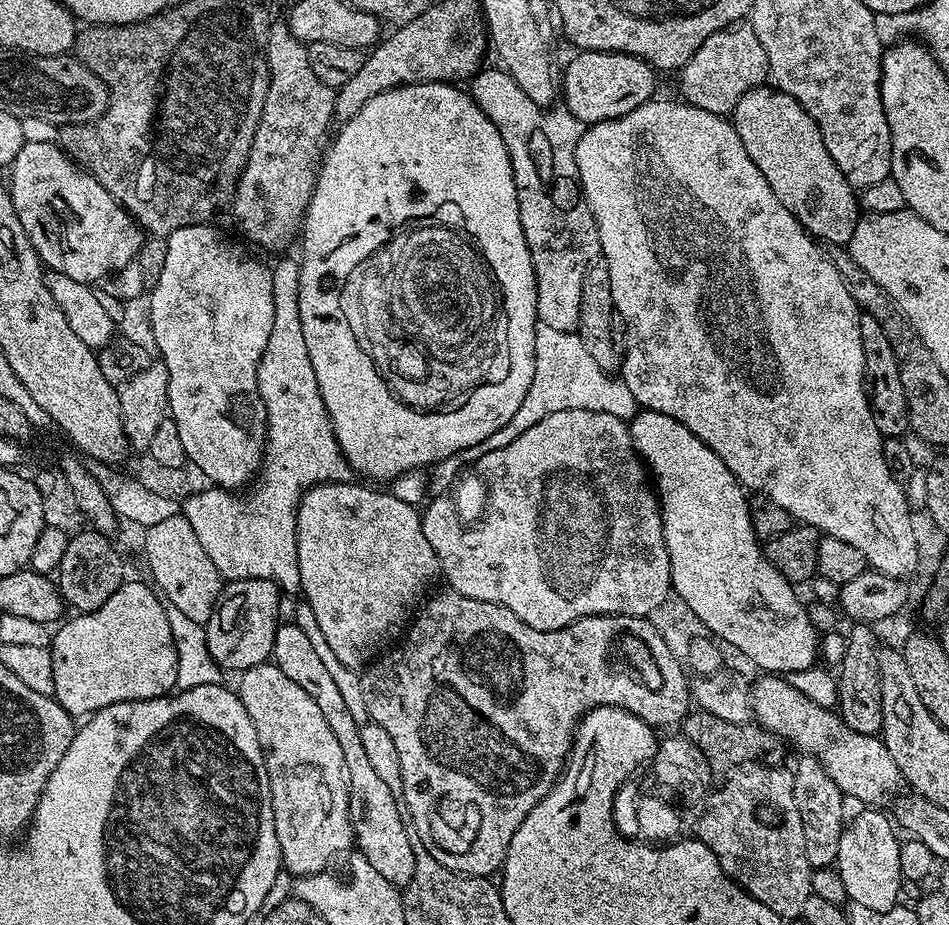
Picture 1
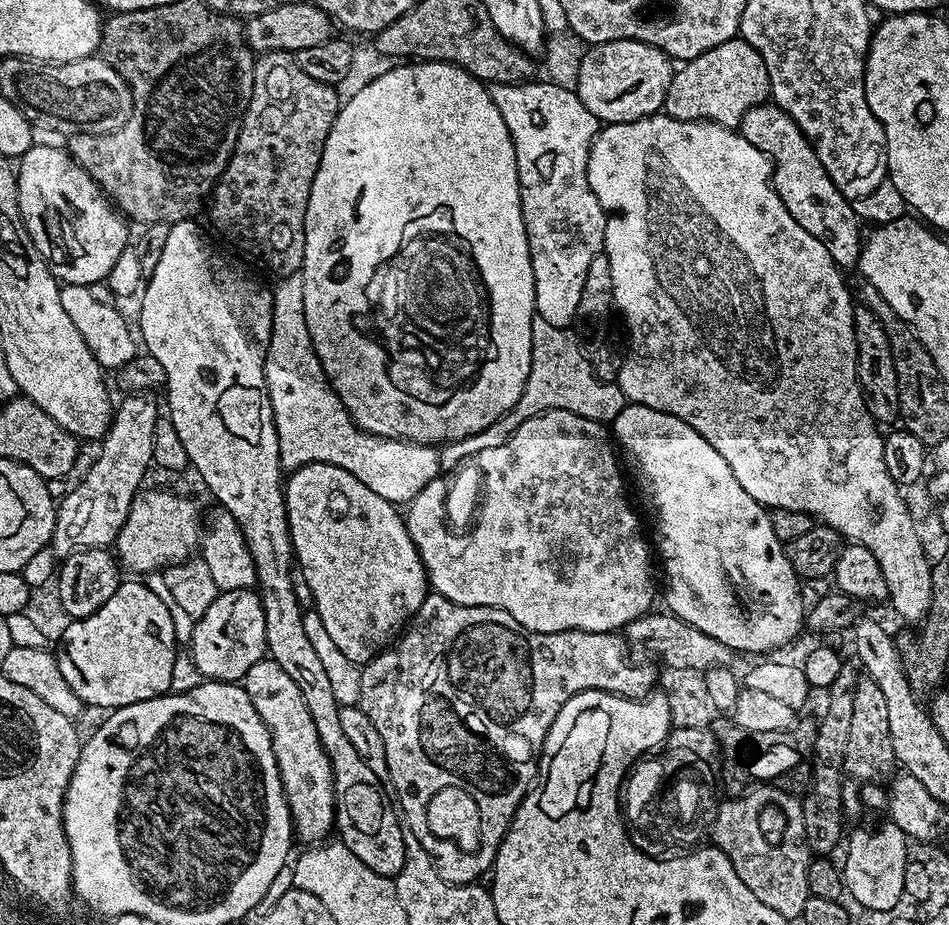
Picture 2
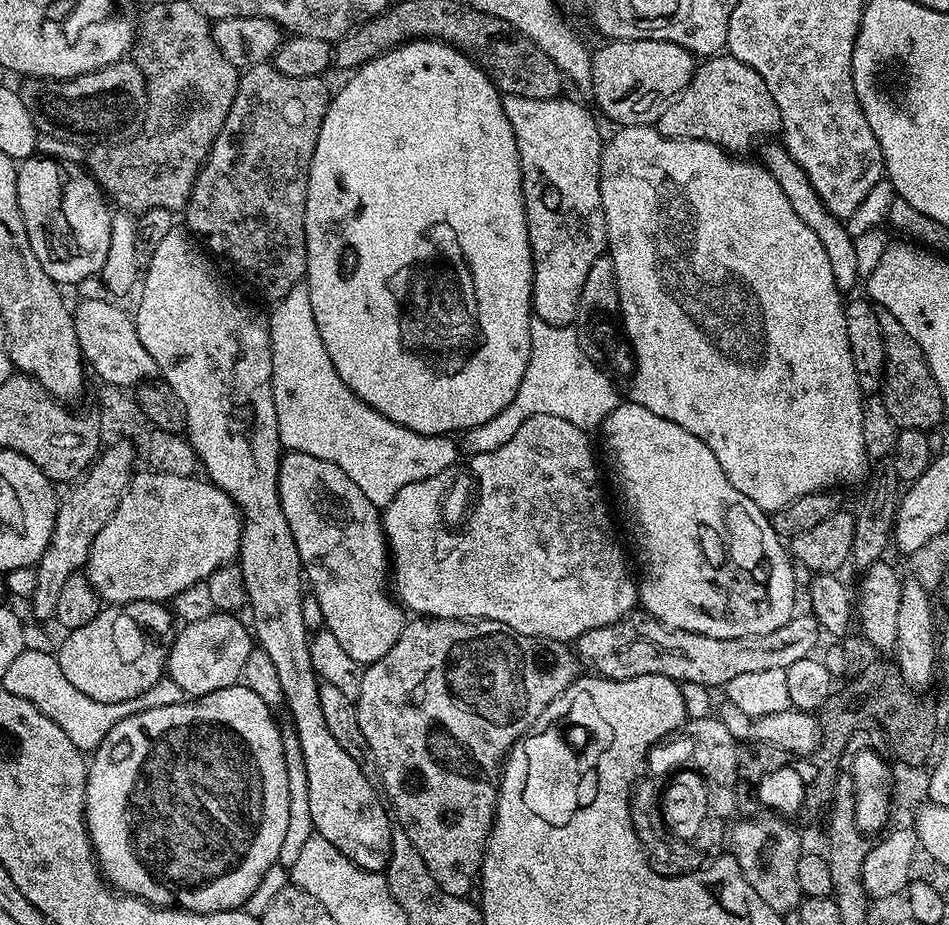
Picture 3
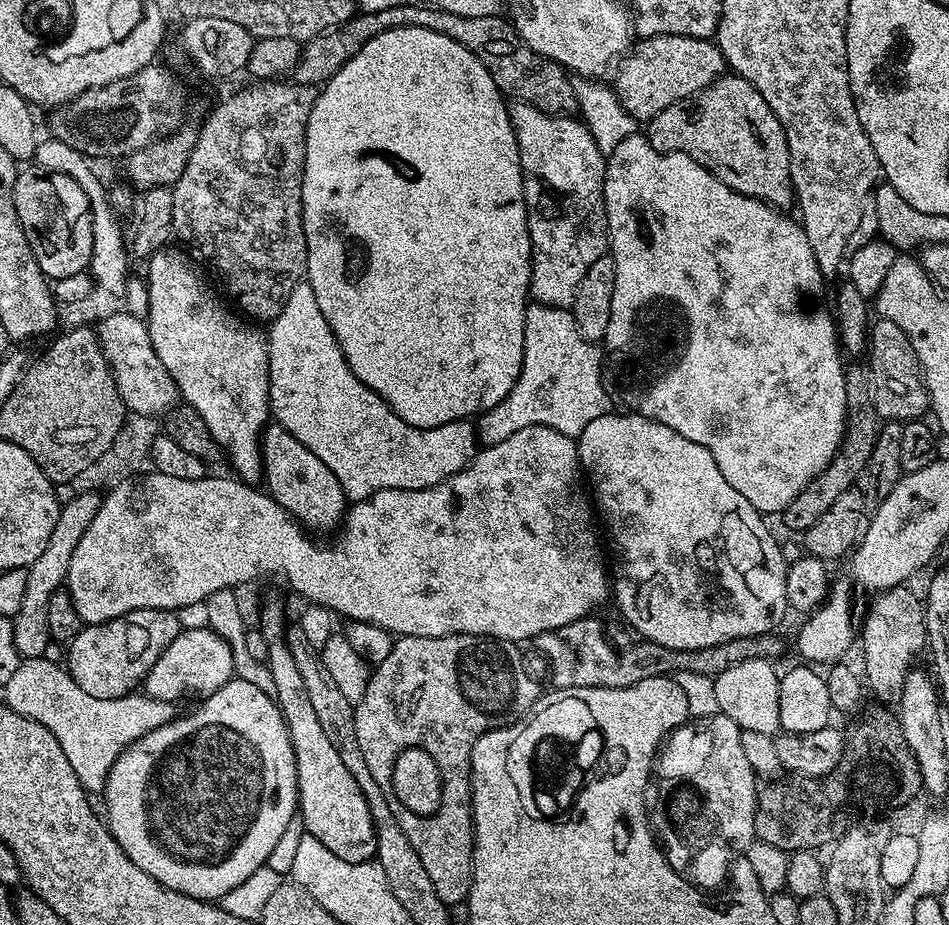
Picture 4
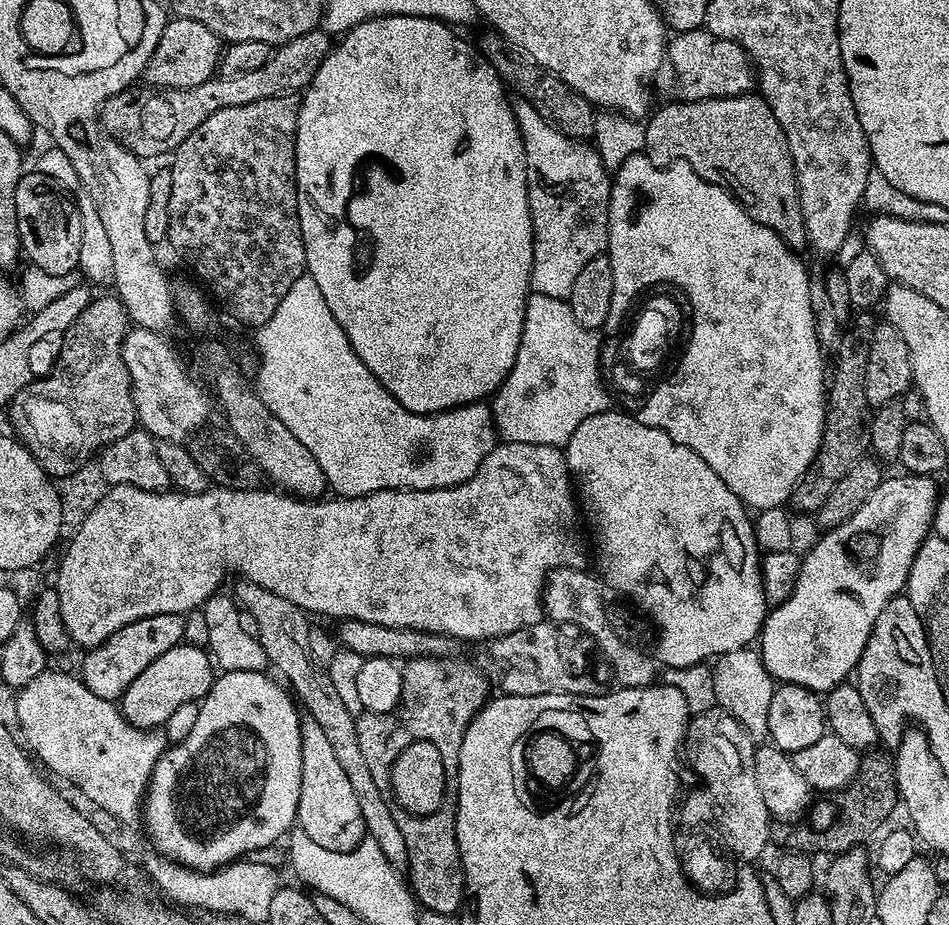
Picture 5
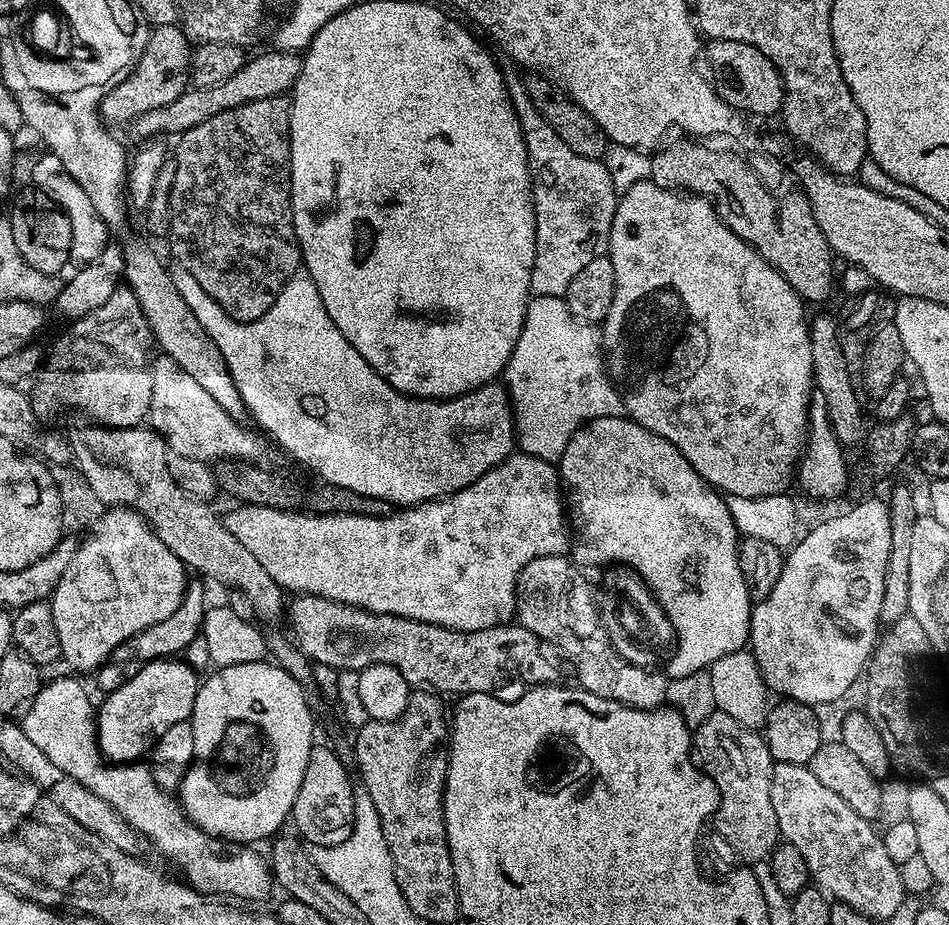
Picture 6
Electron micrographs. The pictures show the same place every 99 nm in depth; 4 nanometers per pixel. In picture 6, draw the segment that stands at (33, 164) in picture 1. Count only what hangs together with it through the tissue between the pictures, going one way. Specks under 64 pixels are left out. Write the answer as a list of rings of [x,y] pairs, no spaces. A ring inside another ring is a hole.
[[[28,186],[25,192],[18,192],[10,215],[18,254],[22,254],[22,258],[42,274],[54,276],[63,273],[63,268],[70,264],[70,218],[41,188]]]

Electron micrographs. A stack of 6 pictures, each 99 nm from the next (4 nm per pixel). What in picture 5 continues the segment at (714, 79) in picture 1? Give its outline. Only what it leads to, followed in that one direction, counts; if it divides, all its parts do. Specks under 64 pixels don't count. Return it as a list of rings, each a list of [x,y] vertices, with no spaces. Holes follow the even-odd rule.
[[[749,94],[671,103],[665,108],[657,107],[647,117],[644,124],[646,142],[643,155],[648,156],[650,162],[654,162],[654,166],[659,168],[665,168],[667,164],[672,164],[676,160],[685,160],[699,176],[706,178],[712,184],[717,184],[720,188],[728,189],[754,219],[762,222],[762,226],[777,232],[787,242],[789,248],[800,250],[803,244],[805,247],[809,243],[808,227],[802,218],[800,191],[796,185],[792,155],[788,149],[786,134],[782,126],[778,126],[778,118],[774,118],[764,97],[759,94]]]

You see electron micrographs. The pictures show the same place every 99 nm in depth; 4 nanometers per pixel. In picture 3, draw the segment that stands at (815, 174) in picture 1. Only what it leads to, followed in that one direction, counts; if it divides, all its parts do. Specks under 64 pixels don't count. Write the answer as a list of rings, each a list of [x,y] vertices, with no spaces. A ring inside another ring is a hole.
[[[770,142],[762,152],[761,161],[767,171],[778,182],[778,186],[782,189],[782,194],[785,194],[789,199],[790,206],[794,209],[794,214],[805,222],[810,230],[817,235],[819,242],[826,249],[826,258],[830,261],[830,270],[833,271],[835,286],[841,294],[848,294],[848,291],[855,288],[857,282],[860,282],[856,248],[853,242],[853,237],[849,234],[845,223],[836,216],[830,215],[825,210],[824,203],[817,196],[817,192],[809,184],[805,172],[792,156],[789,155],[787,149],[779,143]]]

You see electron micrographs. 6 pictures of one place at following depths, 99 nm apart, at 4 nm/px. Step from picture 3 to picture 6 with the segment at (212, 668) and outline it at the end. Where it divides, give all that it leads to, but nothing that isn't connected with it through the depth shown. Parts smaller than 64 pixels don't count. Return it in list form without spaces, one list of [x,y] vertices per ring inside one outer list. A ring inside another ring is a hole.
[[[165,658],[163,660],[150,660],[131,673],[124,683],[119,684],[112,692],[103,697],[104,705],[98,708],[98,731],[96,743],[100,746],[100,755],[105,761],[115,765],[130,764],[147,757],[156,747],[156,740],[170,726],[178,726],[178,722],[188,720],[194,710],[196,691],[201,681],[196,680],[197,669],[191,668],[187,662],[180,658]]]

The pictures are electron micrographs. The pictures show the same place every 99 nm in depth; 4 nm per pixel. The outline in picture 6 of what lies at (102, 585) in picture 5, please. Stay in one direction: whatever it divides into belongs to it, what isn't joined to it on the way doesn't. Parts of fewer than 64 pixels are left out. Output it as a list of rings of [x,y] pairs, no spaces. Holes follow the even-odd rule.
[[[519,450],[513,451],[512,455],[506,457],[497,468],[491,468],[486,474],[482,474],[478,482],[462,490],[451,492],[440,500],[428,500],[425,504],[414,504],[389,511],[387,516],[363,516],[341,512],[313,514],[307,510],[241,503],[229,516],[223,517],[223,522],[230,530],[230,534],[234,534],[234,538],[238,538],[238,542],[242,542],[242,546],[246,546],[246,550],[250,550],[254,558],[258,558],[260,565],[266,569],[266,574],[270,574],[270,578],[274,578],[274,582],[278,582],[278,586],[283,588],[285,593],[324,596],[328,600],[348,604],[352,608],[364,608],[374,614],[401,616],[463,632],[486,630],[499,624],[509,623],[516,615],[516,583],[524,567],[534,562],[534,558],[563,556],[570,548],[570,528],[566,523],[566,500],[562,495],[562,481],[557,465],[553,461],[534,458]],[[109,507],[84,537],[80,548],[78,544],[73,551],[58,586],[52,591],[50,603],[54,610],[54,627],[58,629],[58,646],[63,663],[68,663],[73,673],[92,674],[107,664],[113,653],[125,647],[132,637],[170,618],[182,602],[190,576],[170,546],[166,546],[148,521],[132,508]]]

